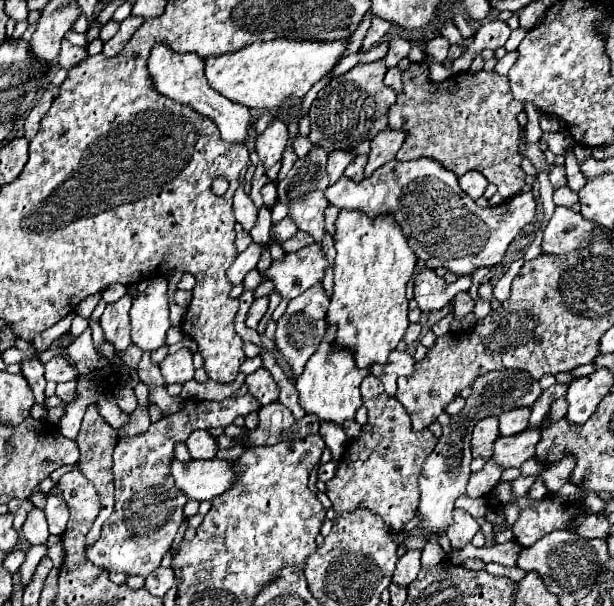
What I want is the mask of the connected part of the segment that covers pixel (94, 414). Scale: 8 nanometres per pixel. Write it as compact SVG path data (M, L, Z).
M90 405L86 409L86 415L82 419L82 427L80 427L80 433L78 433L78 447L80 447L80 461L78 461L78 469L92 481L92 485L96 487L98 491L98 497L100 497L100 513L92 525L92 529L88 531L88 537L86 537L86 545L92 545L92 541L96 541L96 537L100 537L100 529L104 525L104 521L112 515L114 511L114 477L112 477L112 451L114 451L114 445L116 445L118 437L116 437L116 429L112 429L104 417L98 413L98 407L96 405Z

